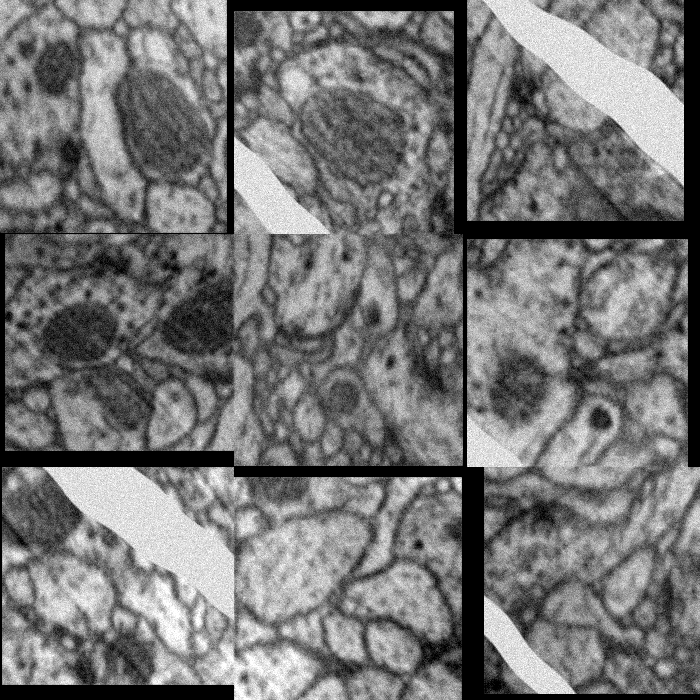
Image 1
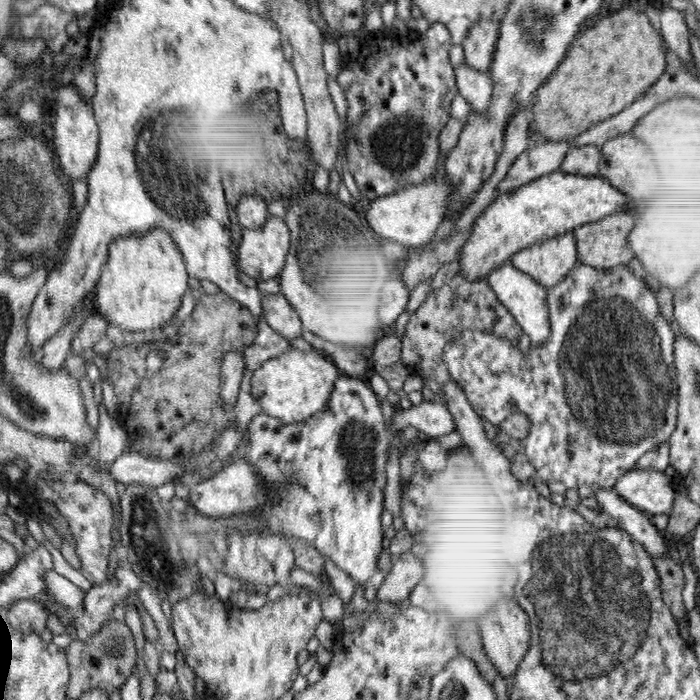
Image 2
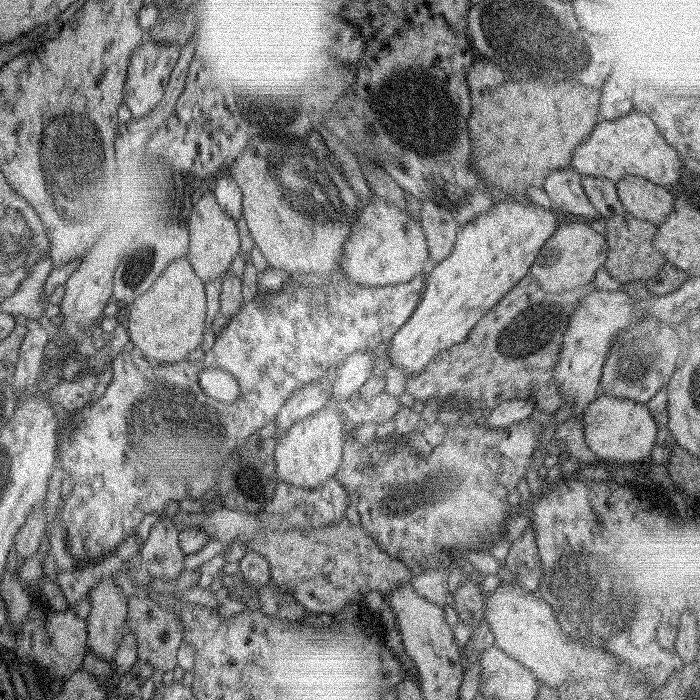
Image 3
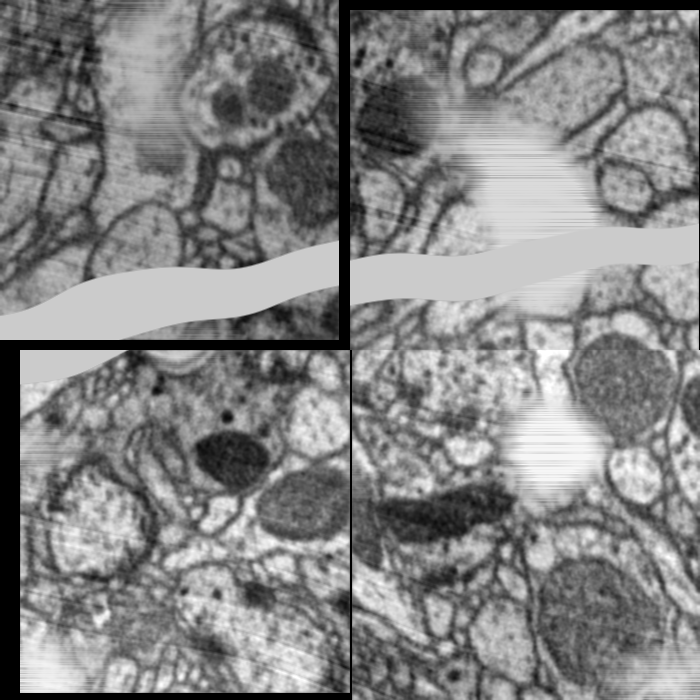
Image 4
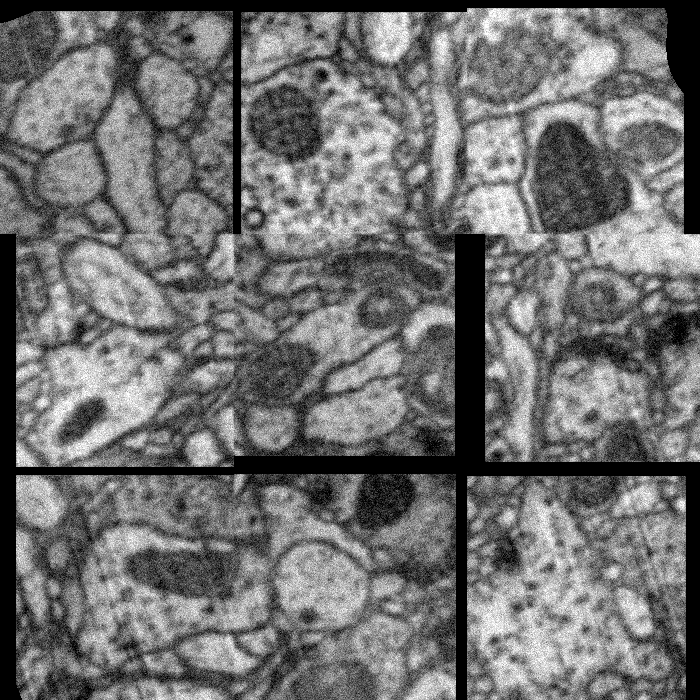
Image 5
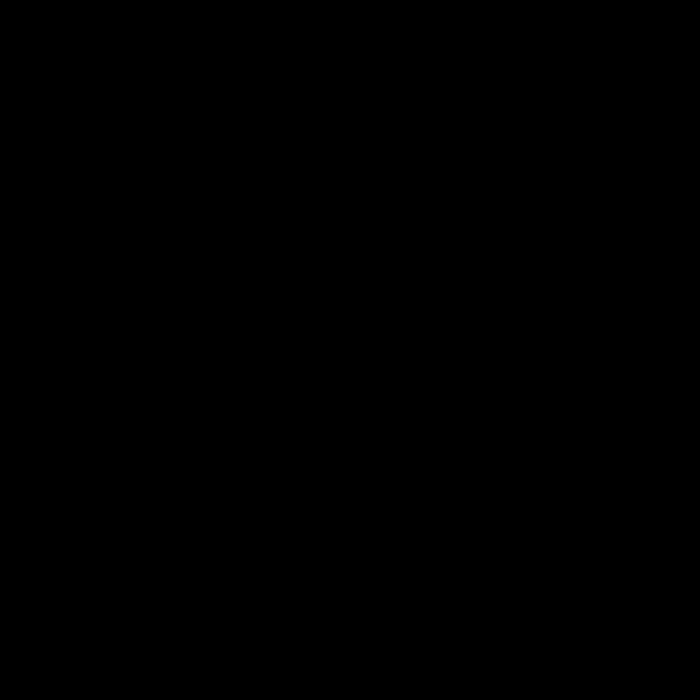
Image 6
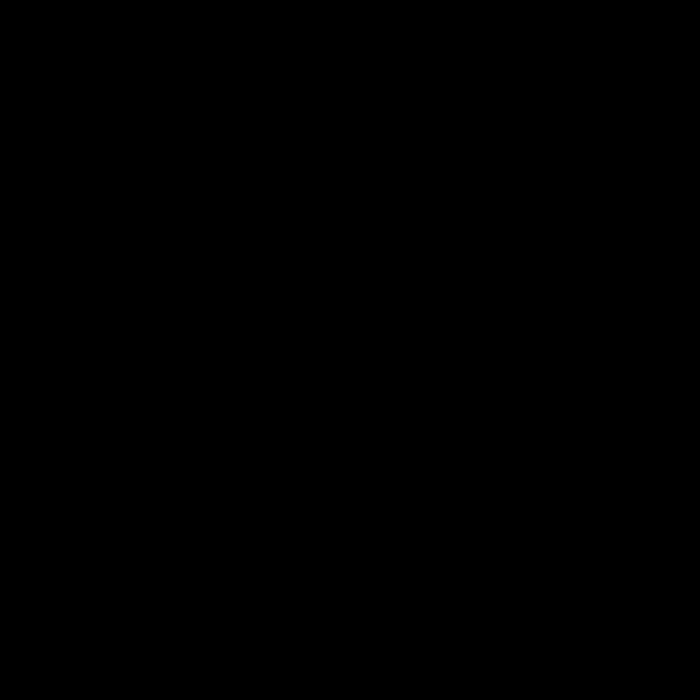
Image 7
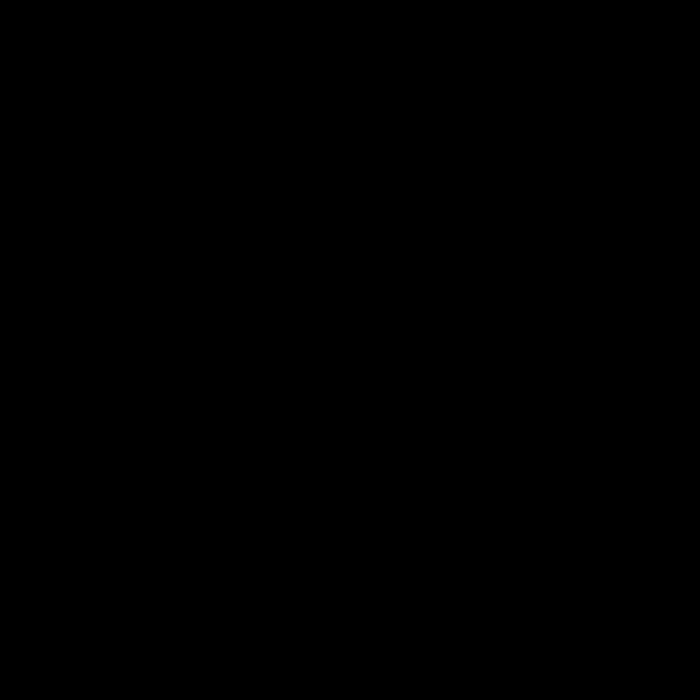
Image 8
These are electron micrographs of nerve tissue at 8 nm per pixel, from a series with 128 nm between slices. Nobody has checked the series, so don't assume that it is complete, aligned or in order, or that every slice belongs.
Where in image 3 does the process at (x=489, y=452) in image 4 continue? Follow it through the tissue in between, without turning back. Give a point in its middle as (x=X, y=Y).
(x=510, y=413)

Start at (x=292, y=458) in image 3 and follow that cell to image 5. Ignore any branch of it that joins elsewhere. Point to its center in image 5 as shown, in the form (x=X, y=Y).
(x=375, y=409)

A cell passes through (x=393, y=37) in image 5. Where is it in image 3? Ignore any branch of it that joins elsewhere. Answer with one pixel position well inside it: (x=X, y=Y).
(x=621, y=431)

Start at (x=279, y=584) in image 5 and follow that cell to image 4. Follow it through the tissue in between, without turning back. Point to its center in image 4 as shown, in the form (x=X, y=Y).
(x=135, y=262)

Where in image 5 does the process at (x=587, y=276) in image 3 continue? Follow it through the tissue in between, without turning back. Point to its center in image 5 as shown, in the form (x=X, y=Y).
(x=192, y=215)

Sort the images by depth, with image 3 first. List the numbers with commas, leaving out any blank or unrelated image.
3, 1, 4, 2, 5

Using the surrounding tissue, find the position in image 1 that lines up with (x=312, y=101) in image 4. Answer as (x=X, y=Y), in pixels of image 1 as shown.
(x=123, y=338)

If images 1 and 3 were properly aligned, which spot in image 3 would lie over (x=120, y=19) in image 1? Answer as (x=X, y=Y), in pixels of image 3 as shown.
(x=597, y=272)

